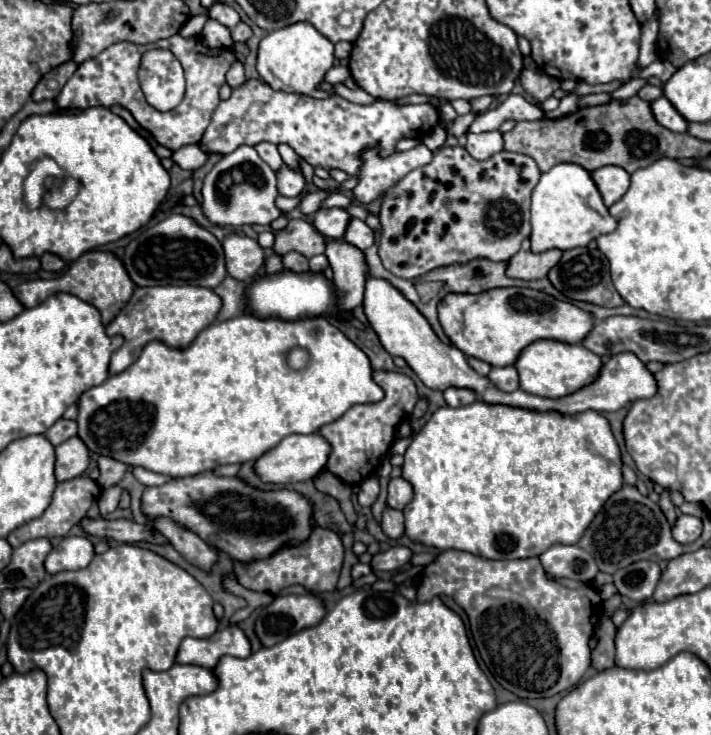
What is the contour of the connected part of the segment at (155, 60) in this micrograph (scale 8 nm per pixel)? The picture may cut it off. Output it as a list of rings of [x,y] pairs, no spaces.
[[[168,50],[144,52],[138,80],[148,104],[156,110],[172,110],[184,98],[184,70]]]

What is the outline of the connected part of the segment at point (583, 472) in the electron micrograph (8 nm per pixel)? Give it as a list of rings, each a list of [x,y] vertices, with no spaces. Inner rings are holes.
[[[476,400],[468,406],[460,408],[450,408],[442,406],[438,408],[430,420],[424,424],[424,428],[414,436],[410,442],[406,454],[404,454],[404,466],[402,466],[402,476],[414,486],[414,498],[412,502],[404,508],[404,528],[406,536],[414,542],[434,546],[440,550],[464,550],[472,552],[482,558],[490,560],[516,560],[516,558],[532,558],[540,556],[546,548],[552,544],[576,544],[588,524],[594,520],[598,510],[604,506],[608,496],[618,492],[624,484],[622,480],[622,456],[618,442],[612,434],[610,422],[596,410],[586,410],[578,414],[562,414],[562,412],[538,412],[530,408],[518,408],[518,406],[506,406],[506,404],[488,404],[484,400]]]

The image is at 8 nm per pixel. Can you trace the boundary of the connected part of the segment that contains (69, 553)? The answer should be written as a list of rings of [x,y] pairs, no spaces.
[[[66,536],[46,558],[46,572],[86,568],[94,558],[94,546],[86,536]]]

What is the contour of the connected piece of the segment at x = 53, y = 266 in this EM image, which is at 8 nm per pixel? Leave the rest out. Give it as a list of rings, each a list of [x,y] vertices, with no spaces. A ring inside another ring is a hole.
[[[42,254],[42,268],[46,270],[46,272],[60,272],[64,266],[66,266],[66,262],[60,258],[60,256],[56,256],[56,254]]]

